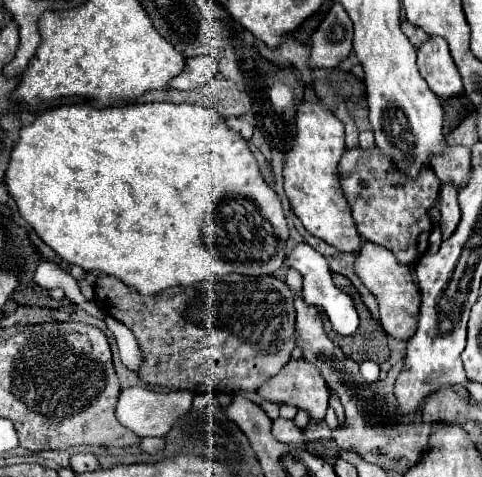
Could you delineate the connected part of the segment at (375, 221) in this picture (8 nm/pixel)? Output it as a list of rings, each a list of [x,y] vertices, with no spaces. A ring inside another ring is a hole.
[[[358,147],[342,155],[338,163],[338,179],[352,209],[352,219],[358,227],[358,233],[366,241],[390,249],[398,263],[414,265],[418,255],[426,251],[428,235],[432,231],[430,207],[440,191],[440,183],[434,171],[422,171],[418,181],[408,181],[378,149],[366,153]]]

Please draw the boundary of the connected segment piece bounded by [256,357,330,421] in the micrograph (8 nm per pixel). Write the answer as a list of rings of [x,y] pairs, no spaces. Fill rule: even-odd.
[[[290,357],[290,361],[280,369],[280,373],[270,377],[256,393],[266,401],[286,403],[286,405],[294,405],[298,409],[306,409],[312,421],[324,419],[326,407],[328,407],[328,397],[330,397],[326,381],[322,379],[322,373],[318,371],[318,367],[314,367],[314,363],[306,361],[304,357],[300,357],[300,359]]]

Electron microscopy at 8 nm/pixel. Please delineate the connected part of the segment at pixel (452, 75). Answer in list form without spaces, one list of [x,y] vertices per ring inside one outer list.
[[[430,37],[418,49],[420,75],[438,97],[454,97],[462,93],[460,73],[452,61],[448,43],[442,37]]]

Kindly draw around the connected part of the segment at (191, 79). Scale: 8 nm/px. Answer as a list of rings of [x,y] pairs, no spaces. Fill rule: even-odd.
[[[198,55],[194,59],[188,59],[184,65],[184,71],[170,79],[172,89],[190,91],[196,87],[206,85],[210,79],[214,79],[218,73],[218,62],[210,55]]]

